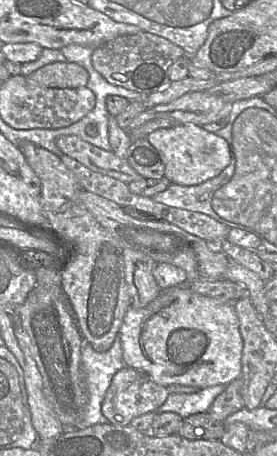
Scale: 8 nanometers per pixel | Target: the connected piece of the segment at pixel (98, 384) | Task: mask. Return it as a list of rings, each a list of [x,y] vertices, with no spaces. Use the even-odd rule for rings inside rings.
[[[119,335],[105,352],[97,352],[83,339],[82,369],[87,382],[89,400],[81,422],[75,428],[109,423],[102,414],[102,403],[114,375],[124,368],[123,350]]]

